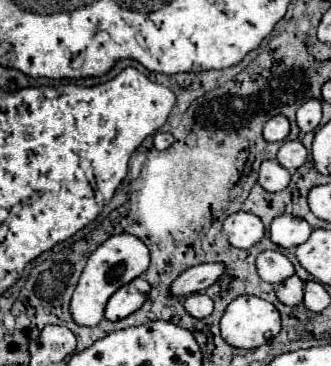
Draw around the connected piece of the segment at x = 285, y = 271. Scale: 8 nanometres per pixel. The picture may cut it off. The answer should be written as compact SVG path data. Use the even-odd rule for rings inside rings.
M277 250L261 252L257 256L257 270L259 270L259 276L271 284L281 284L283 280L295 274L293 264Z

